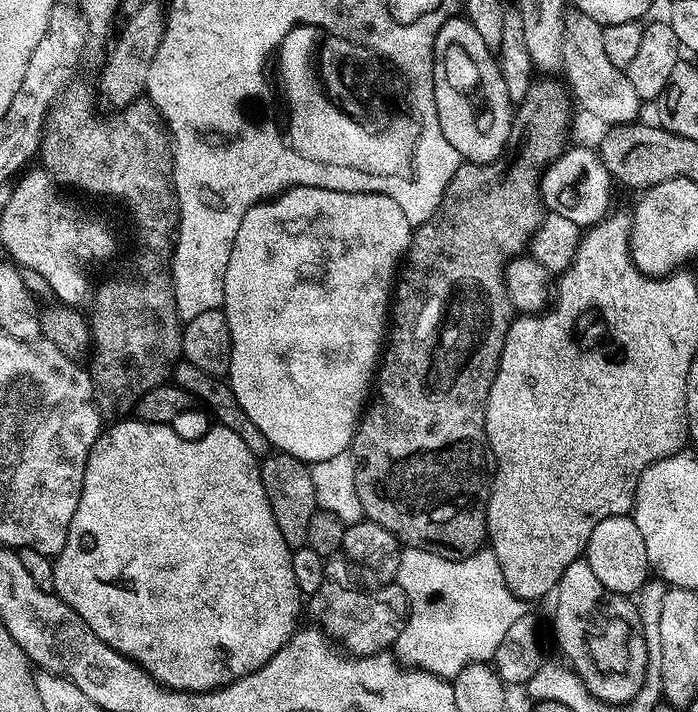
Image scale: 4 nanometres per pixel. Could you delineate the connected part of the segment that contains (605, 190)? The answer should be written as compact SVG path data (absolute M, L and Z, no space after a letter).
M569 147L540 173L538 181L540 198L545 209L570 218L570 221L576 222L581 230L591 228L593 224L609 215L608 203L612 200L613 183L606 166L600 163L600 154L595 147Z

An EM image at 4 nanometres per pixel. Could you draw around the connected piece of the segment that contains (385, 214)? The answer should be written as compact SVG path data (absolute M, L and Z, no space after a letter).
M285 188L279 194L255 204L246 210L238 234L234 234L234 246L230 250L230 262L226 262L224 279L224 302L222 310L230 326L232 357L227 381L232 385L232 393L238 406L258 426L258 430L268 439L275 451L285 452L305 462L315 462L334 458L334 454L349 451L352 435L365 411L370 389L378 371L378 361L382 356L382 345L386 340L386 321L390 316L390 293L398 276L398 262L403 261L408 243L412 241L414 225L402 214L394 198L377 192L339 192L325 188Z

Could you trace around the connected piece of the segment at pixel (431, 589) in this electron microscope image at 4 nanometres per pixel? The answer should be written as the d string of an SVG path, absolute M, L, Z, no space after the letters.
M405 547L400 554L395 583L400 585L408 599L408 620L404 623L402 634L396 639L395 655L405 665L432 672L435 676L455 678L469 664L491 661L512 623L526 615L525 601L515 596L510 586L506 586L502 566L498 566L498 558L491 550L478 551L465 560L447 560L426 550Z

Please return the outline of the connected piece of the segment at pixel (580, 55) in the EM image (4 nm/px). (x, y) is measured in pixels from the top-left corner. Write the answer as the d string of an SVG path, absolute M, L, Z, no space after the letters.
M575 10L565 11L562 54L562 76L573 101L579 107L581 104L594 119L601 120L604 126L631 124L639 117L636 115L642 108L642 101L638 94L634 94L634 86L630 86L625 69L614 66L614 62L606 58L606 49L602 43L602 25L594 22L594 18Z

